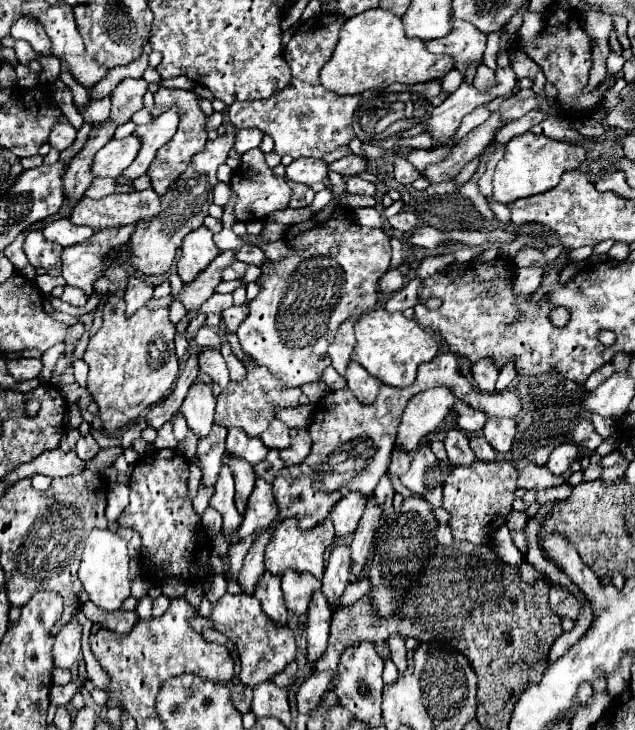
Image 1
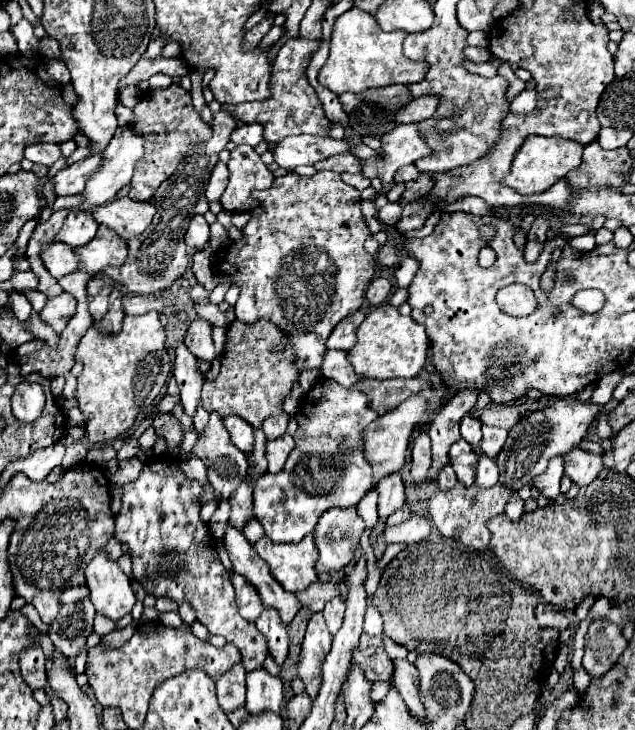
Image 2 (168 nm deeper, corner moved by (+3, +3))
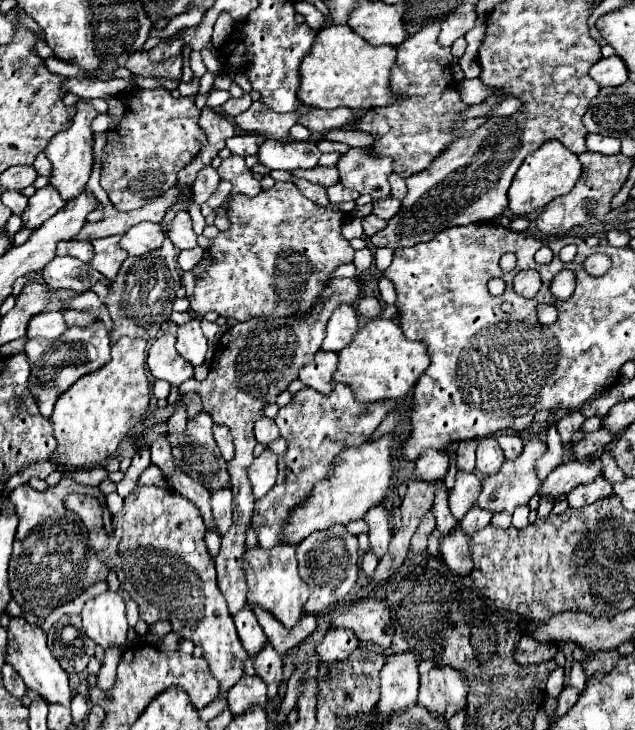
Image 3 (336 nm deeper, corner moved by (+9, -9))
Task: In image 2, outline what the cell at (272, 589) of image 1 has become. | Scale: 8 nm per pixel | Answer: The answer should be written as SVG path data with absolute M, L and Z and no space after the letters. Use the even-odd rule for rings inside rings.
M263 608L261 616L257 618L257 630L269 642L269 654L275 658L277 664L283 664L287 656L287 626L281 624L281 616L275 608Z

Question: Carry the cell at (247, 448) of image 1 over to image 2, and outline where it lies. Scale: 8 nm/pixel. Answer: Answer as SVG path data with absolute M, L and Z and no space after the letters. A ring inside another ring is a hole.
M227 416L223 418L223 424L231 436L231 442L241 450L241 452L251 452L255 446L255 430L241 418L237 416Z

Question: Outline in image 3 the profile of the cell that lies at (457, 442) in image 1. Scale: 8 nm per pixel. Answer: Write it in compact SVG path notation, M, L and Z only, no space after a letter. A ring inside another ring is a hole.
M457 472L455 478L455 488L449 494L449 510L453 514L453 518L459 522L477 502L479 496L479 488L481 488L481 480L475 474L469 472Z

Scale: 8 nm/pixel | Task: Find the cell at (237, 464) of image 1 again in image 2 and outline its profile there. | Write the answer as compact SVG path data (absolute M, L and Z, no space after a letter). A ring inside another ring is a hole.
M217 414L209 418L205 434L197 440L193 454L211 470L211 486L223 498L229 498L237 484L247 478L247 456L231 444L223 420Z

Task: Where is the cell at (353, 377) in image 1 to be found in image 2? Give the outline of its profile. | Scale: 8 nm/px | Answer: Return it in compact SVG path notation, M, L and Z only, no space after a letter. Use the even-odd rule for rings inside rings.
M327 350L325 352L321 374L325 378L337 380L345 388L351 388L359 380L359 376L353 372L353 366L347 362L347 352L343 352L343 350Z

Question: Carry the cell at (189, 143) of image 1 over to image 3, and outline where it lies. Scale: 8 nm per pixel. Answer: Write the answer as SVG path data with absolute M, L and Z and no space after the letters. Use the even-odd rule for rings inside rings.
M139 88L125 98L103 96L103 100L109 104L107 114L111 116L111 128L107 130L107 144L103 150L105 156L101 166L101 188L107 192L117 210L143 208L143 204L149 204L153 198L163 196L163 192L175 186L179 170L191 164L195 154L207 144L205 132L199 128L199 110L193 98L175 100L167 88Z

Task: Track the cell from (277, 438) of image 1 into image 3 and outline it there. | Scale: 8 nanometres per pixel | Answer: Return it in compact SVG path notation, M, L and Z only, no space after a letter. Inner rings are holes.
M261 416L257 422L255 422L255 438L259 444L271 444L273 440L279 438L279 428L275 426L275 422L267 416Z

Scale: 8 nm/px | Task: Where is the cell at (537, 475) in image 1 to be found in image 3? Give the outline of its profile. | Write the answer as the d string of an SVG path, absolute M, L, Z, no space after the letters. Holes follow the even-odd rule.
M593 458L591 462L583 462L583 460L565 462L547 476L547 480L541 484L541 494L563 496L579 484L593 482L597 476L601 476L601 472L603 472L603 464L599 464L599 458Z

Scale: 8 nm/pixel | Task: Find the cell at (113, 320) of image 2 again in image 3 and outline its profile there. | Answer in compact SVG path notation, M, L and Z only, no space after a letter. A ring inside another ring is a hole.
M95 322L87 328L67 328L59 340L27 340L25 354L31 366L29 390L39 406L39 412L45 418L51 418L57 398L67 392L81 376L103 368L109 362L109 350L109 332L105 330L103 322Z

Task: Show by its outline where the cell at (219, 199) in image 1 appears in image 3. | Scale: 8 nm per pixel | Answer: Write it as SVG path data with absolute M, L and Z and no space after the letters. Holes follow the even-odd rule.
M213 166L203 168L203 170L199 172L195 184L193 184L193 200L199 202L199 204L203 204L203 202L217 190L219 180L221 180L221 178L219 178L219 174L217 174L217 170L215 170Z

